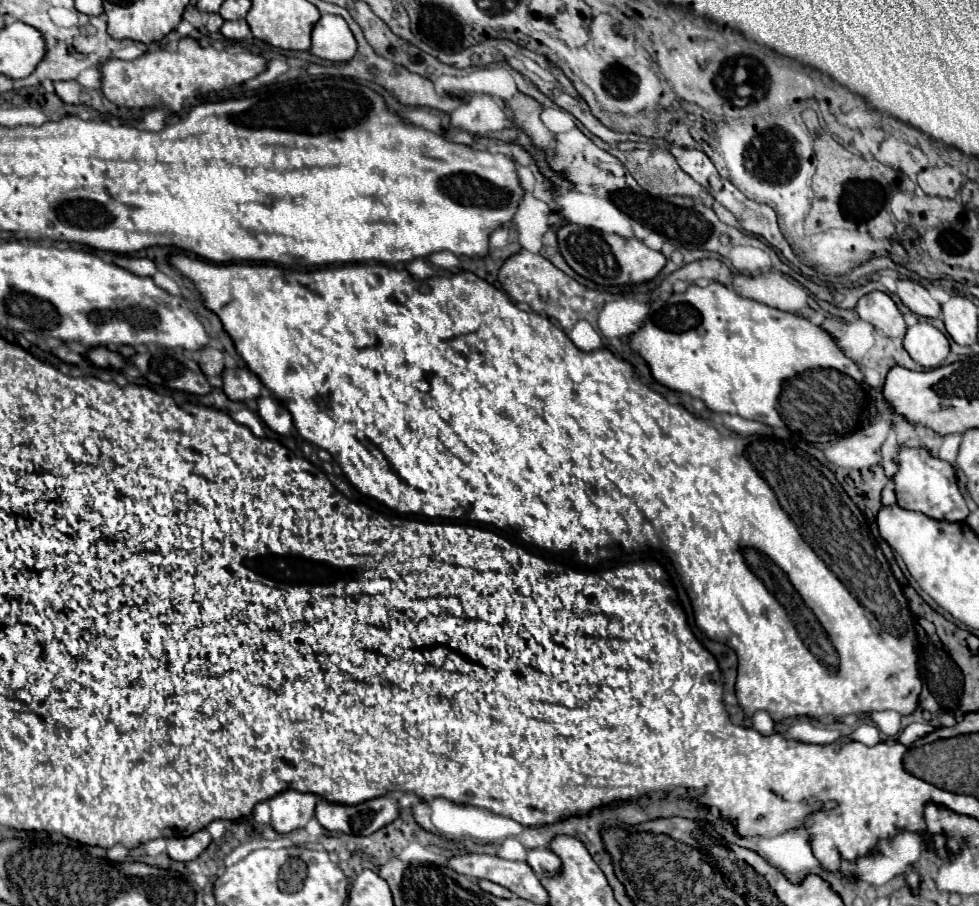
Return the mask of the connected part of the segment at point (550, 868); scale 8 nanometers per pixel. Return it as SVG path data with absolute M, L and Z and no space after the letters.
M532 848L526 852L526 862L536 872L536 876L552 876L560 868L560 858L548 848Z

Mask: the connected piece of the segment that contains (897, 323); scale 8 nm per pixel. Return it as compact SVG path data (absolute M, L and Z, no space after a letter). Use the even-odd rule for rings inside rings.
M870 292L858 300L858 316L872 324L888 338L904 338L906 322L894 304L894 300L886 292Z

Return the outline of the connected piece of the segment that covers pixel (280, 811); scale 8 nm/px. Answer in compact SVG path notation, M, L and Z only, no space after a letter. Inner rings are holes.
M280 792L280 796L274 796L268 804L272 808L272 826L276 832L286 834L294 828L304 828L310 818L314 818L318 796L310 792Z

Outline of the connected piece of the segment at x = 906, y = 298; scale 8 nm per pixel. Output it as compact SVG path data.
M898 280L896 296L902 300L904 306L908 306L914 314L918 314L922 318L938 318L942 314L942 306L918 282Z

